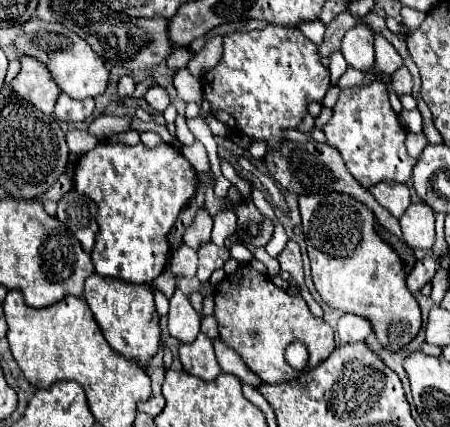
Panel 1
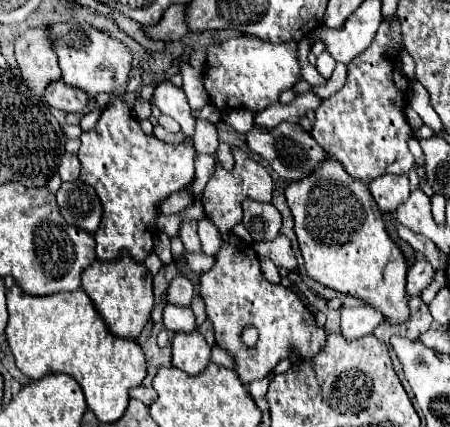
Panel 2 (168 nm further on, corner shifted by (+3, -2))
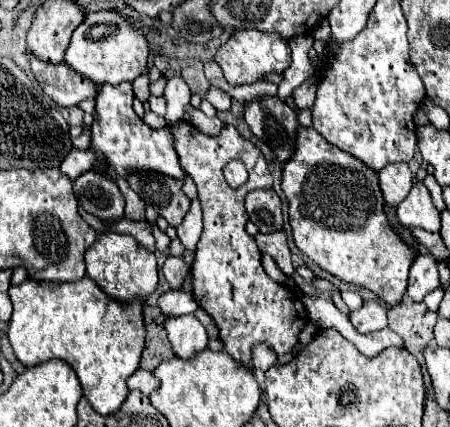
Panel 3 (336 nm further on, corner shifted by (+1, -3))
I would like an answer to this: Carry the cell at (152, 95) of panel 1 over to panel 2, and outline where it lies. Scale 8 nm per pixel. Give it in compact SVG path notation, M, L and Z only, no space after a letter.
M160 81L152 93L152 105L158 107L164 115L170 115L172 119L176 119L182 127L182 133L186 137L192 137L194 135L194 127L196 127L196 121L194 121L194 115L192 115L192 109L184 97L184 91L176 85L172 85L170 81Z

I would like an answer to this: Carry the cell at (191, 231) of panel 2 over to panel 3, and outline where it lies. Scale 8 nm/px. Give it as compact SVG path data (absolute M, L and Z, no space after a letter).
M142 170L130 172L128 184L148 206L166 218L170 226L178 226L180 220L184 220L184 212L188 212L190 200L182 192L182 180L154 170Z

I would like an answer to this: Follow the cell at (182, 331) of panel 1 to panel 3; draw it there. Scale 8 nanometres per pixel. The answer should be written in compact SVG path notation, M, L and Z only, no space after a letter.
M168 290L158 298L158 306L162 314L168 316L184 316L184 314L194 314L198 304L194 302L190 292L184 290Z

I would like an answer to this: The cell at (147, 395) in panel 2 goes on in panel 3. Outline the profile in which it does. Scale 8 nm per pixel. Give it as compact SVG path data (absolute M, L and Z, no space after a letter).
M138 368L130 378L128 378L128 388L130 390L140 390L144 392L146 396L150 396L150 392L156 388L158 380L152 376L152 370L144 370L144 368Z

